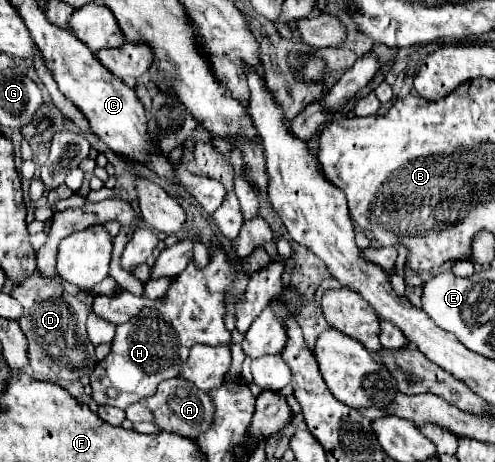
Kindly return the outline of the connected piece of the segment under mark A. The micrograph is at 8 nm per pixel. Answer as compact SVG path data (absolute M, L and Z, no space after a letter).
M181 375L159 383L155 395L143 399L141 405L149 407L155 413L155 423L163 431L179 433L187 439L195 439L199 433L207 431L211 421L213 421L213 411L215 411L215 407L211 403L211 397L205 391L197 389L193 383L187 383L187 379L183 379Z

